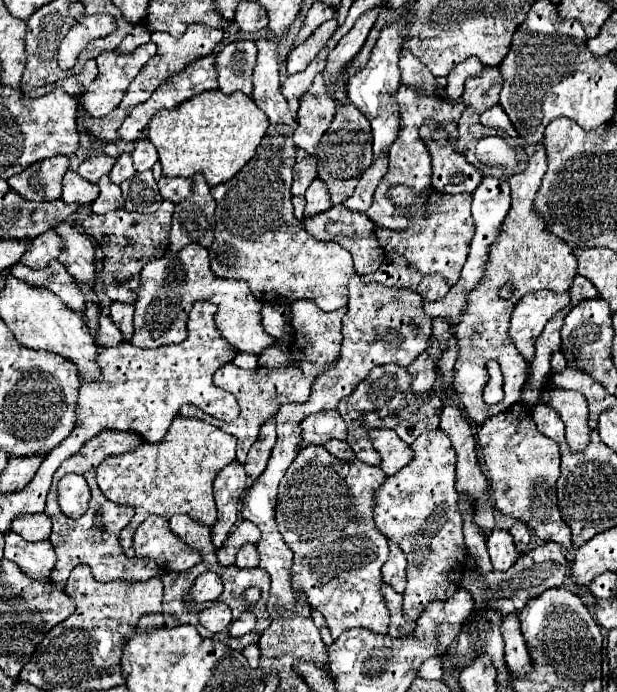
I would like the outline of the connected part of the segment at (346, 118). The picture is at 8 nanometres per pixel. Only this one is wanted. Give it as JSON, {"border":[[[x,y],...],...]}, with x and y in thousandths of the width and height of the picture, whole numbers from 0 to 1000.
{"border":[[[561,150],[561,153],[548,156],[541,173],[535,176],[535,185],[525,191],[525,197],[515,208],[512,231],[515,231],[515,237],[512,237],[515,240],[515,257],[528,266],[538,295],[551,295],[554,289],[561,289],[574,277],[583,254],[603,237],[600,176],[593,173],[593,168],[577,153]]]}

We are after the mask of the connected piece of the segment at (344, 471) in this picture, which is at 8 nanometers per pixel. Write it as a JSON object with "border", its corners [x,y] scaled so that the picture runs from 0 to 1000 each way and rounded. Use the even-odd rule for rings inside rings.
{"border":[[[496,645],[464,679],[451,702],[447,754],[464,786],[476,795],[473,844],[499,861],[499,873],[515,882],[545,925],[567,908],[593,908],[609,916],[629,916],[629,879],[616,855],[616,821],[629,806],[629,777],[606,757],[609,708],[626,694],[619,676],[596,673],[583,665],[548,665],[522,645]]]}

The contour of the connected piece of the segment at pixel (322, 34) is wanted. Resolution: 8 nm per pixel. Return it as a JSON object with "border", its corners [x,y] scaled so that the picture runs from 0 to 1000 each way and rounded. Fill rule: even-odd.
{"border":[[[532,29],[528,35],[515,38],[499,55],[496,61],[489,61],[483,69],[473,69],[470,81],[467,81],[467,107],[480,107],[480,104],[489,104],[502,87],[519,75],[519,69],[528,64],[528,58],[541,49],[545,43],[545,29]]]}

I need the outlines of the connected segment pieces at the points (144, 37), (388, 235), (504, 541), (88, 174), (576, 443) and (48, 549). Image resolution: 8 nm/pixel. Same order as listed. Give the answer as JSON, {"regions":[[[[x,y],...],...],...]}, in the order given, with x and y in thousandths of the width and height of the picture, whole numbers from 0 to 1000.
{"regions":[[[[224,35],[211,46],[211,52],[204,52],[198,58],[198,64],[191,66],[191,75],[217,75],[217,69],[224,69],[227,64],[237,64],[243,58],[243,52],[246,52],[243,40],[237,35]]],[[[690,275],[684,277],[677,286],[674,286],[674,306],[671,306],[671,318],[665,321],[665,327],[652,335],[635,335],[635,332],[626,332],[626,329],[616,329],[609,327],[606,338],[613,341],[619,358],[626,364],[648,364],[665,382],[671,382],[687,399],[690,396],[716,396],[729,413],[739,410],[742,405],[742,396],[755,379],[755,370],[759,370],[759,355],[762,355],[762,347],[765,347],[765,338],[768,338],[768,321],[765,321],[765,312],[762,312],[762,289],[765,289],[765,280],[716,280],[716,277],[707,277],[707,275]]],[[[797,766],[797,772],[791,775],[791,801],[797,809],[801,827],[823,824],[843,803],[827,769],[820,766]]],[[[156,223],[156,225],[139,228],[139,231],[130,237],[126,251],[130,251],[133,257],[139,257],[143,263],[159,263],[162,254],[169,254],[169,251],[175,251],[175,249],[182,246],[185,234],[188,234],[188,228],[182,228],[182,225]]],[[[891,543],[885,561],[878,561],[878,572],[882,569],[891,569],[885,584],[891,584],[917,613],[917,639],[927,642],[927,650],[947,650],[956,642],[950,575],[930,564],[891,561]]],[[[10,769],[6,780],[10,780],[6,803],[26,812],[42,832],[58,835],[58,838],[81,832],[81,824],[88,821],[88,812],[91,812],[91,801],[78,780],[42,783],[36,775],[23,769]]]]}

